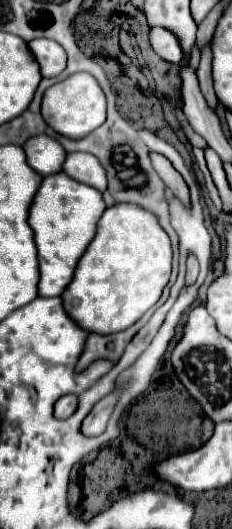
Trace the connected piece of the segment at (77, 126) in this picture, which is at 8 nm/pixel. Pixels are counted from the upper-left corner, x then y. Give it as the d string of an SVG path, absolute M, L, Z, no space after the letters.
M77 72L63 82L47 88L41 104L41 114L45 122L67 138L85 138L89 132L99 128L107 118L107 98L99 86L99 82L85 72Z

